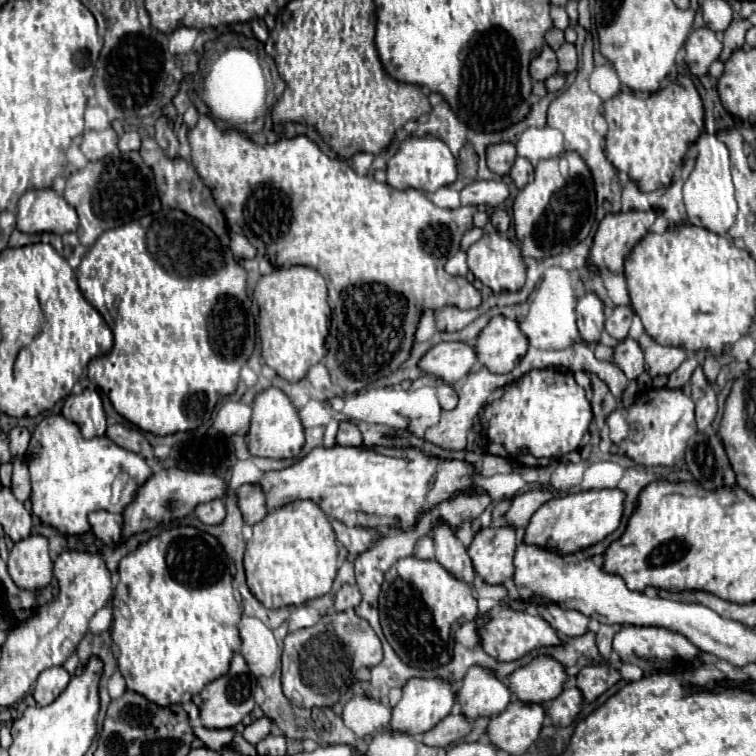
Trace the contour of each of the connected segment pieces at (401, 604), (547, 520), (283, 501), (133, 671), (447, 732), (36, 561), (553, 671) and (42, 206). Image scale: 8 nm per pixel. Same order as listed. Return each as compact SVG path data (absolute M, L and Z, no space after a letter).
M408 556L398 560L384 578L380 592L380 624L388 644L410 668L434 670L452 660L456 630L478 614L472 586L456 580L436 560Z
M618 488L610 490L586 490L578 494L566 494L562 498L552 498L530 518L524 534L524 544L534 544L558 554L572 554L584 550L596 542L602 542L612 534L624 512L624 492Z
M334 446L314 448L290 468L266 472L260 484L268 494L268 508L280 508L296 500L316 502L326 516L346 526L414 530L418 516L458 494L472 494L476 468L462 460L428 458L416 448L364 448Z
M180 526L180 528L172 528L172 530L164 530L162 534L150 538L146 544L138 546L136 552L124 556L120 560L118 566L119 582L115 589L115 595L112 600L112 624L111 624L111 638L114 640L114 644L118 644L120 648L120 656L118 656L118 668L120 668L120 674L126 678L126 686L138 694L142 694L144 698L148 698L150 702L158 704L158 706L170 706L170 704L182 704L186 700L190 700L192 696L200 694L202 688L228 674L230 670L230 660L232 656L240 650L240 636L238 636L238 622L242 618L242 610L234 598L234 590L232 590L232 574L230 574L230 568L228 568L228 556L224 552L224 548L220 546L220 542L206 534L206 532L200 532L192 526Z
M450 714L444 720L438 722L436 728L432 728L430 732L426 732L422 736L422 742L426 746L434 746L434 748L446 748L450 744L454 744L456 740L462 740L464 736L468 736L472 724L462 716L462 714Z
M40 534L28 536L14 544L8 558L8 574L18 588L40 590L52 580L52 560L48 540Z
M538 656L528 666L514 670L508 676L510 692L528 704L548 704L562 692L566 670L550 656Z
M52 188L28 190L18 202L16 228L26 234L34 232L66 234L78 228L78 214Z

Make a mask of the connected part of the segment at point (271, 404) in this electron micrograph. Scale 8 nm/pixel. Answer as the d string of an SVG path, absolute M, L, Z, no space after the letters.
M268 388L262 394L256 396L254 408L252 408L252 422L248 430L248 448L252 456L260 458L298 458L302 446L304 446L304 426L300 422L298 410L294 408L292 400L278 388Z

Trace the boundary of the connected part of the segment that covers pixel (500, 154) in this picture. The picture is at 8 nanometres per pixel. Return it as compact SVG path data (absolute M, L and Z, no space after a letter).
M496 144L488 148L488 168L498 176L506 176L514 164L516 148L514 144Z

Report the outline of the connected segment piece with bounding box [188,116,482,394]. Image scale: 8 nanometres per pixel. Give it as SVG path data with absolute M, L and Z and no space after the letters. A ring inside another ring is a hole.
M200 116L198 124L188 132L188 142L192 148L192 164L196 166L196 172L200 174L200 178L204 180L206 186L212 188L216 204L220 206L220 210L224 212L228 226L232 232L246 236L252 246L266 256L272 266L282 268L282 266L294 266L294 264L302 264L302 266L310 266L316 268L326 284L328 284L328 304L332 308L332 326L330 326L330 334L326 338L326 346L328 346L328 354L326 354L326 368L330 372L332 384L338 386L344 394L354 394L358 390L362 390L364 386L368 386L370 382L384 378L388 374L392 374L392 370L398 370L398 366L410 356L412 350L412 342L414 342L414 332L416 332L416 324L422 316L422 310L432 308L432 310L440 310L446 304L454 304L462 310L466 308L478 308L481 304L481 294L466 280L466 278L454 278L452 274L448 274L444 270L444 264L450 256L454 256L460 250L460 240L464 236L464 232L468 228L472 228L472 216L476 212L476 206L460 206L456 210L446 210L446 208L438 208L424 192L408 188L408 190L394 190L388 184L380 184L376 182L372 176L358 176L344 160L338 158L328 158L308 136L296 136L292 140L280 140L276 144L270 146L258 146L252 140L248 140L246 136L242 136L236 130L218 130L216 124L208 118L208 116Z

